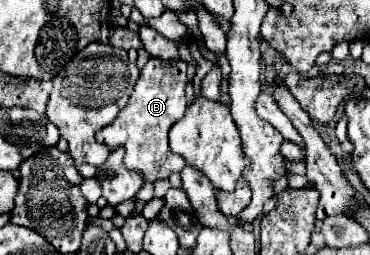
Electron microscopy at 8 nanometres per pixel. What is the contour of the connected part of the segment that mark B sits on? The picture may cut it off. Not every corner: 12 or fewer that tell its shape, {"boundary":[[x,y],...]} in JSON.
{"boundary":[[152,57],[96,139],[150,183],[186,167],[168,131],[188,105],[184,59]]}

